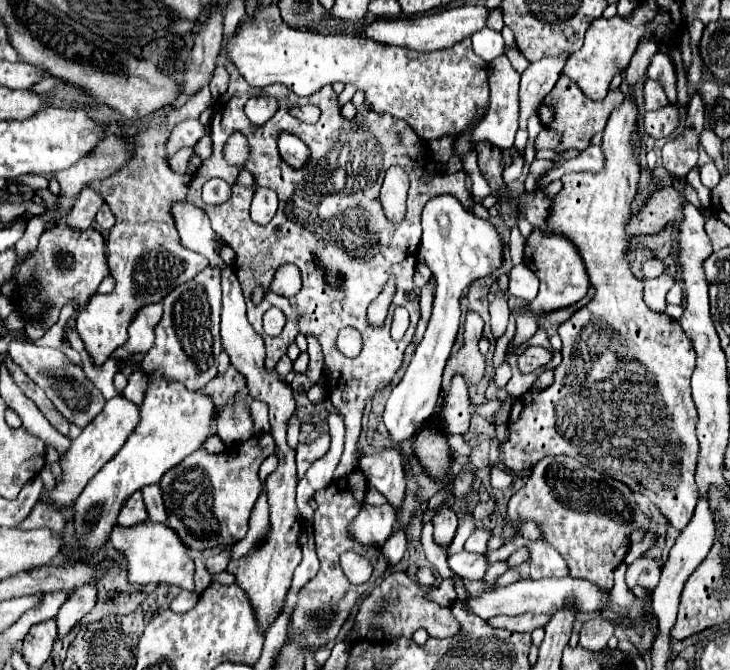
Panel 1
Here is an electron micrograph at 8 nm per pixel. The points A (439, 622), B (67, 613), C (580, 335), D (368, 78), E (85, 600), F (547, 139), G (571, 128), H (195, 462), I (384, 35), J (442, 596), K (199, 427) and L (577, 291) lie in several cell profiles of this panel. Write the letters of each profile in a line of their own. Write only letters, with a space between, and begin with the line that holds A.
A
B E
C
D
F
G
H
I
J
K
L

